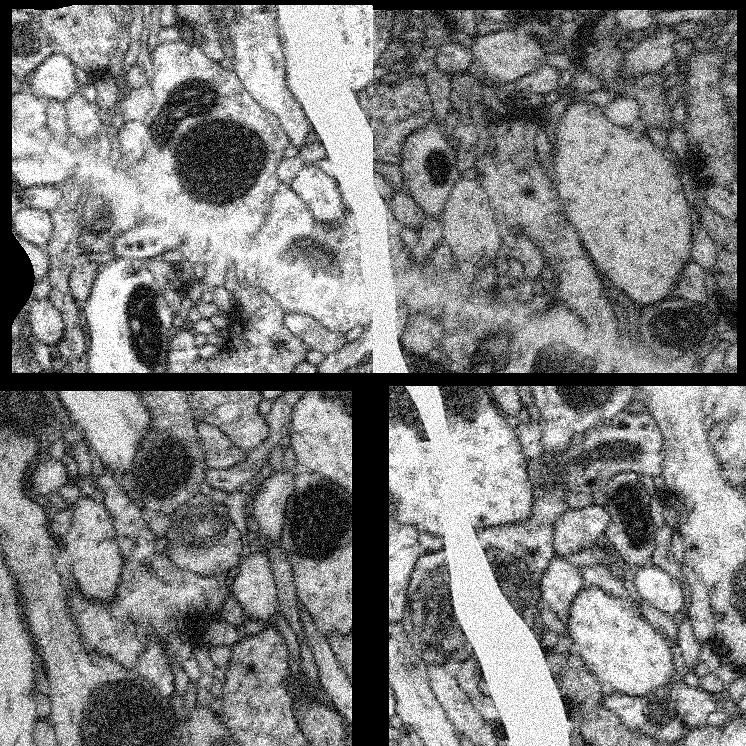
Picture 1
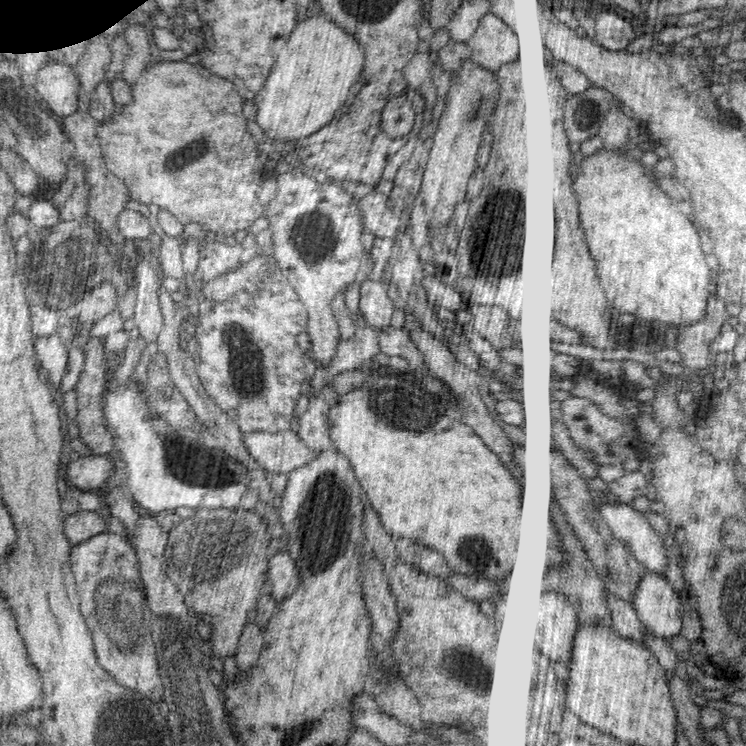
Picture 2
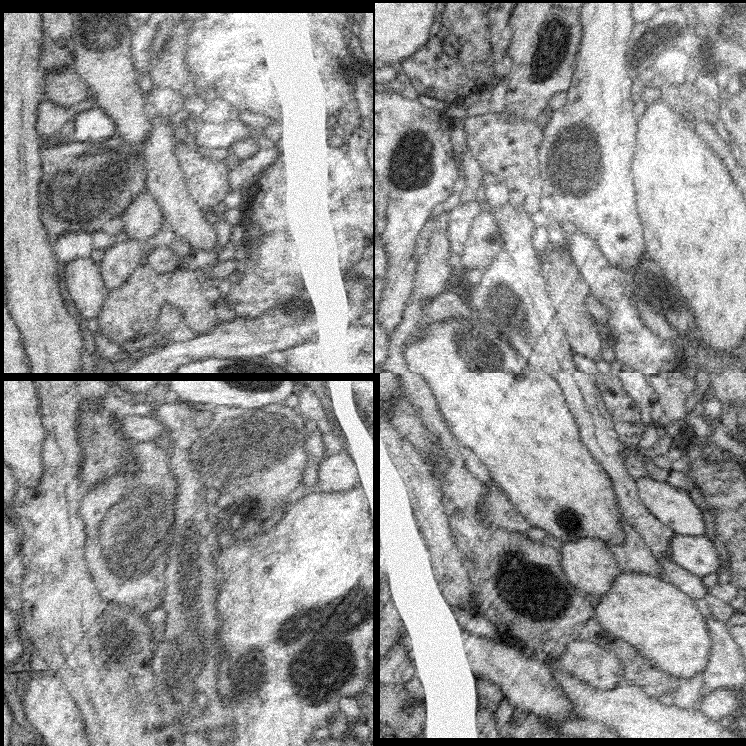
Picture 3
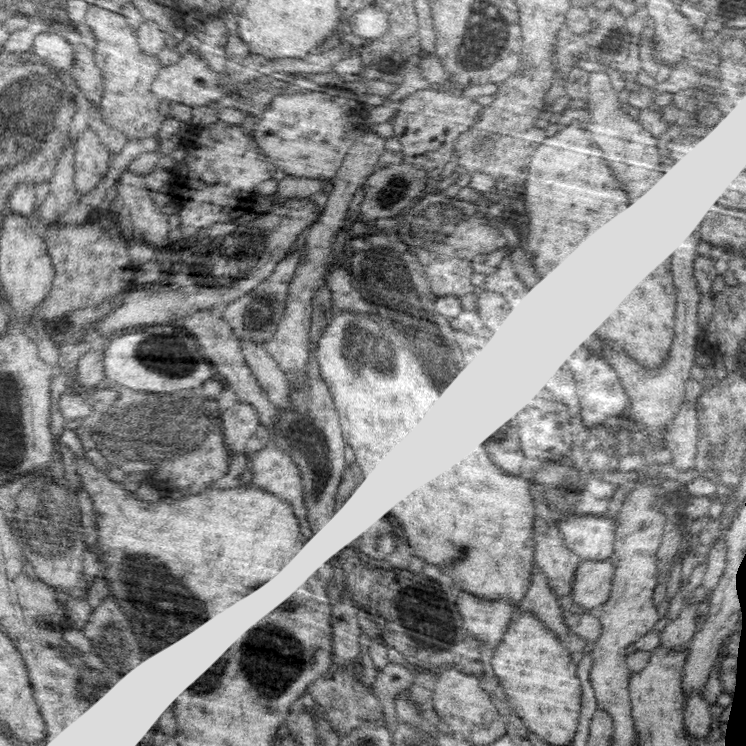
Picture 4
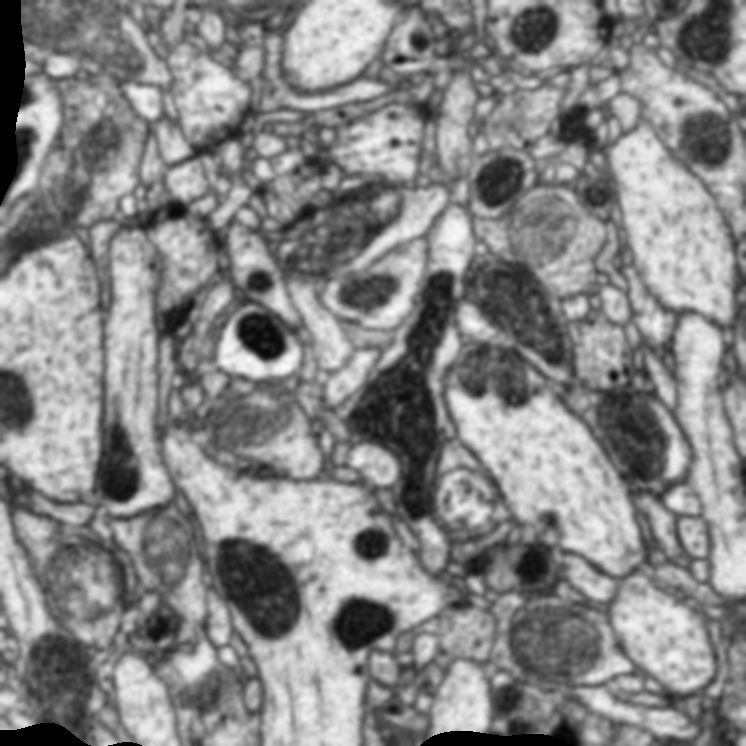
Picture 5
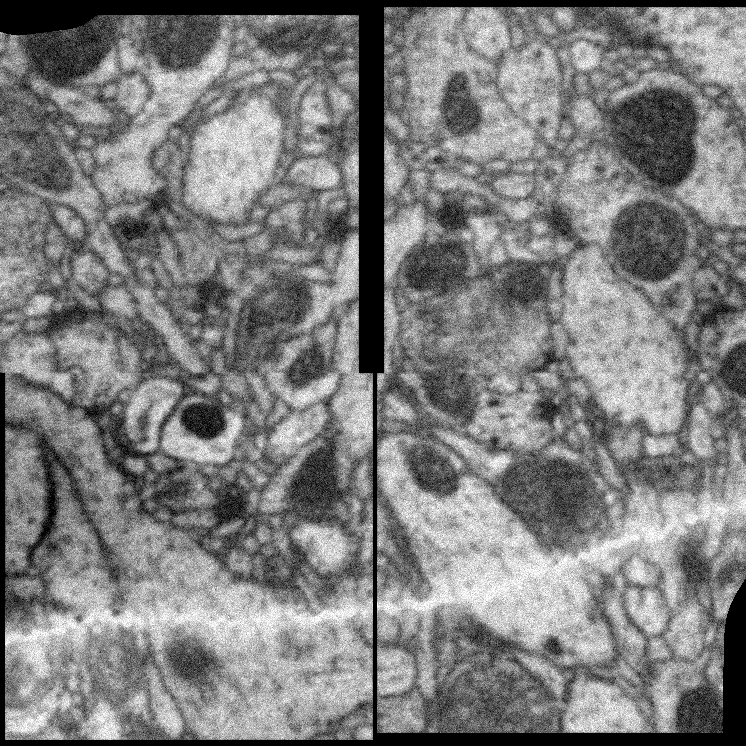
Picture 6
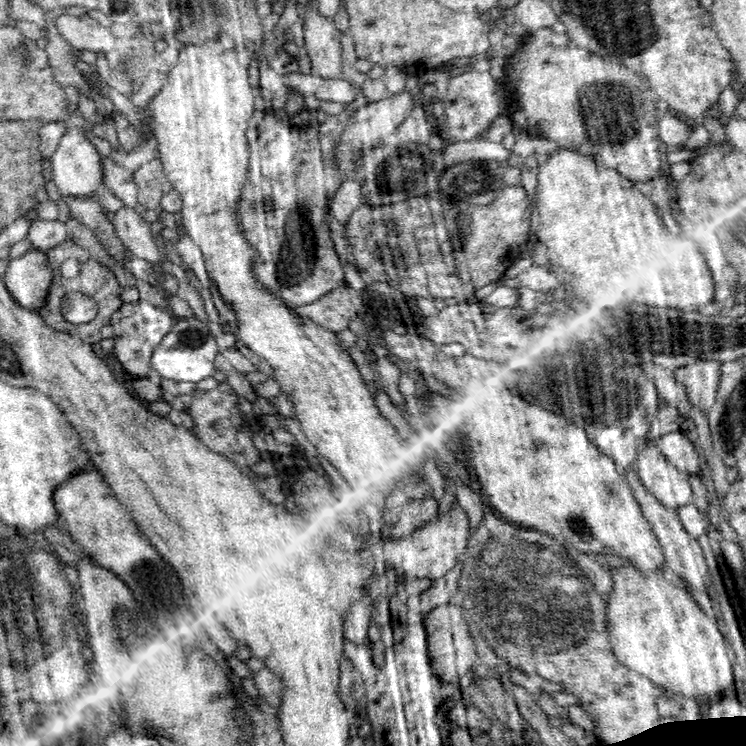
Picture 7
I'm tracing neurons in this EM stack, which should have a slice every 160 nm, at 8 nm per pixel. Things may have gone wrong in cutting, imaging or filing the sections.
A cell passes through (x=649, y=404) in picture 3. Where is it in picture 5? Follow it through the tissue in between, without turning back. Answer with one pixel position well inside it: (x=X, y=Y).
(x=616, y=305)

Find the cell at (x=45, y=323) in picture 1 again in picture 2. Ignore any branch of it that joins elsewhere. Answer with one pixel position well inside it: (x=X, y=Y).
(x=52, y=355)

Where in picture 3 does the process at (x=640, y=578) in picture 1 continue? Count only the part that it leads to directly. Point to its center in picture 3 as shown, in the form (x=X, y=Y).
(x=694, y=553)

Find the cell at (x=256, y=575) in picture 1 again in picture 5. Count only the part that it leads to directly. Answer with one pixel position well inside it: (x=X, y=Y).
(x=381, y=469)

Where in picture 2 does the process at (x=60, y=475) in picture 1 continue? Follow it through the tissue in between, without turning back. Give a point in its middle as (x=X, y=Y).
(x=90, y=474)

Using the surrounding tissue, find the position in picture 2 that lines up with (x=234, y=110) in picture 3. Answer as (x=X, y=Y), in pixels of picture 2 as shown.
(x=170, y=207)

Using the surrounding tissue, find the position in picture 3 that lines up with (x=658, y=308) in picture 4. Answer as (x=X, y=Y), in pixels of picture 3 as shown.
(x=737, y=321)

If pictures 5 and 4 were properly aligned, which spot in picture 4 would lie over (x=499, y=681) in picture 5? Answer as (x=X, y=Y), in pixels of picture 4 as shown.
(x=405, y=735)

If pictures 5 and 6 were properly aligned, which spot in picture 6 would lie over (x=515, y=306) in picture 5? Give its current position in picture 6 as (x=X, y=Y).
(x=432, y=379)

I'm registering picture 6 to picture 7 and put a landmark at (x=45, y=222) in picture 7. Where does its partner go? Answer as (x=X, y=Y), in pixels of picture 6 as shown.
(x=48, y=302)

